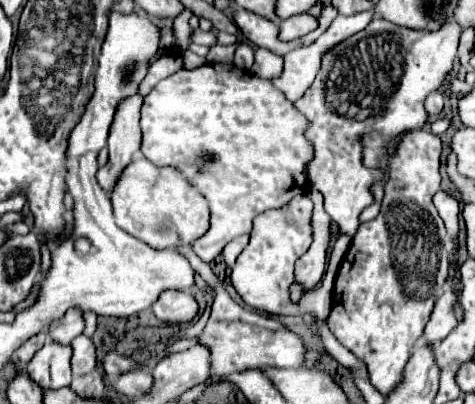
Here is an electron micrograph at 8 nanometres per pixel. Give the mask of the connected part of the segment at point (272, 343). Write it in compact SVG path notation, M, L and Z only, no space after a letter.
M182 246L182 248L178 248L178 252L186 254L190 264L194 266L194 270L200 272L200 276L210 286L216 286L216 290L218 290L216 300L214 300L214 312L212 312L206 328L198 336L198 342L204 342L204 346L208 346L208 350L212 350L212 372L216 372L218 376L228 376L232 372L242 372L242 370L250 370L250 368L294 368L294 366L302 366L304 344L300 342L300 338L296 334L292 334L288 328L284 328L274 318L266 318L266 316L262 316L250 308L238 306L228 296L228 292L222 288L222 284L218 282L218 278L212 272L212 268L208 264L204 264L192 252L190 246Z

